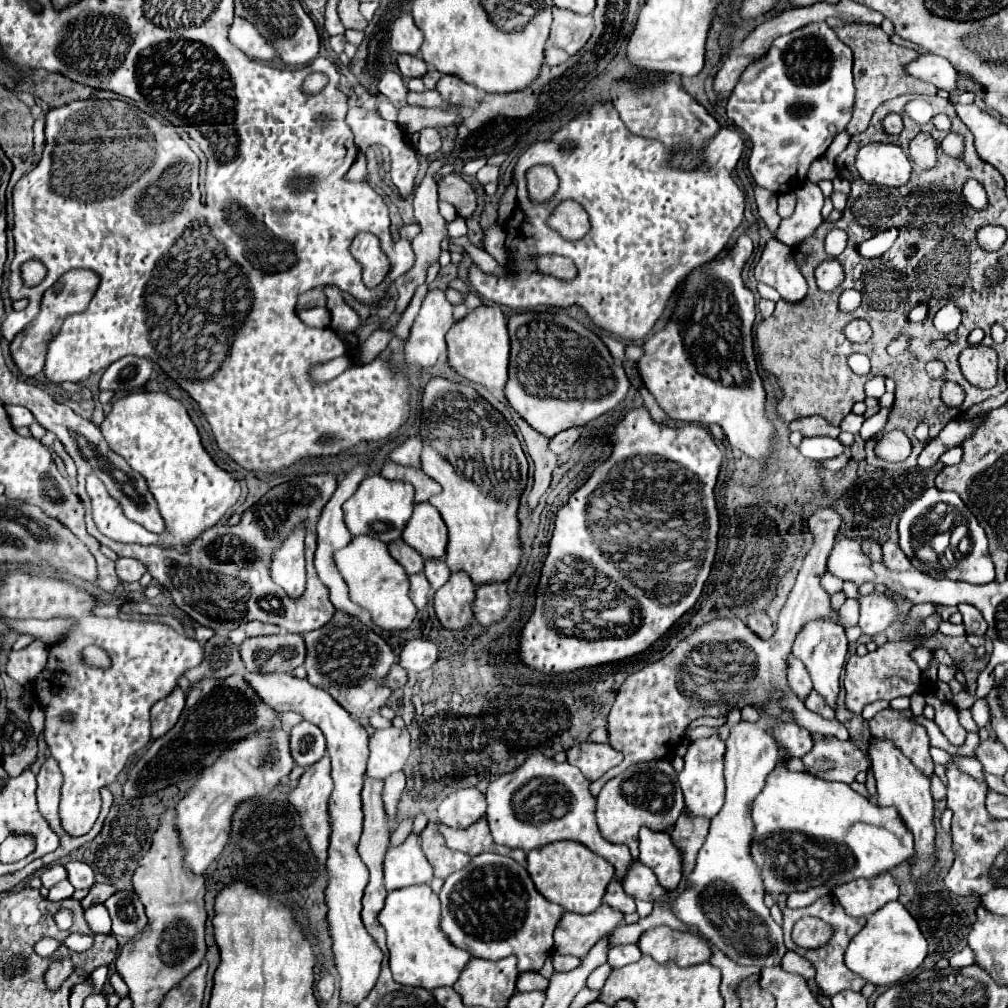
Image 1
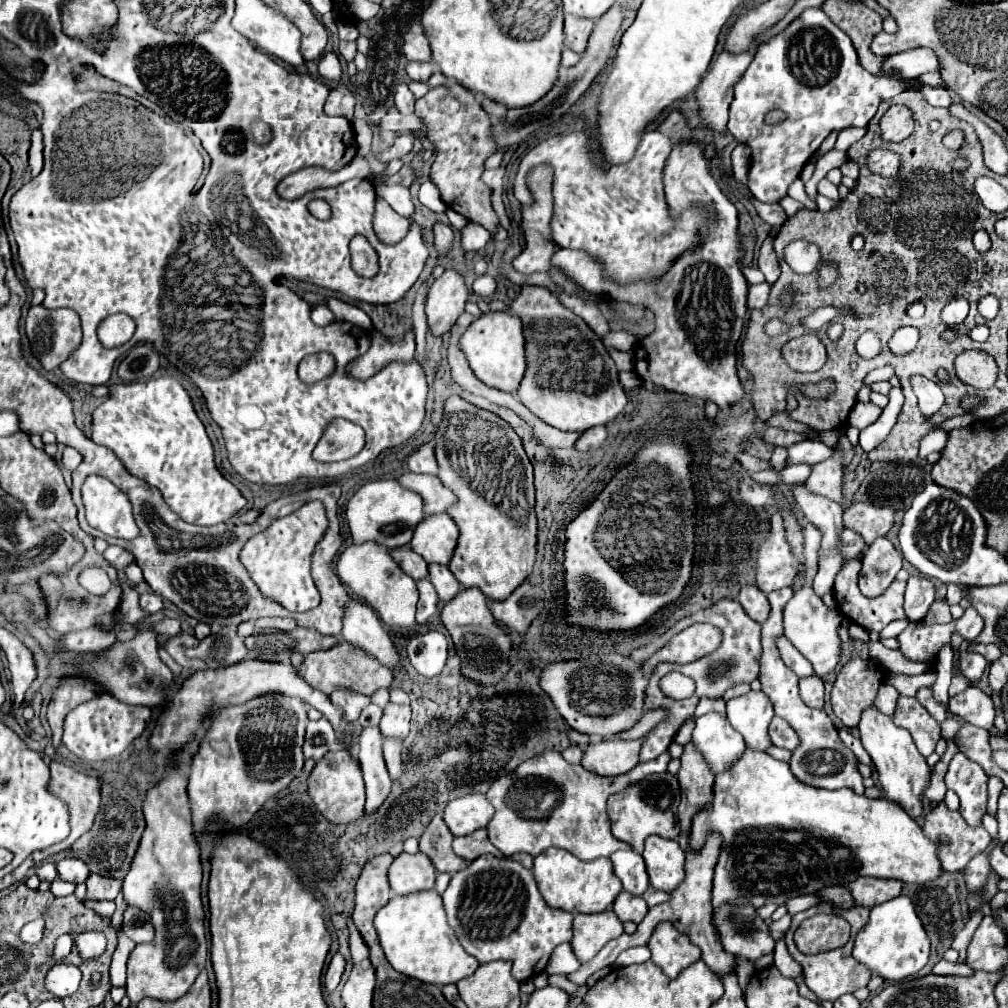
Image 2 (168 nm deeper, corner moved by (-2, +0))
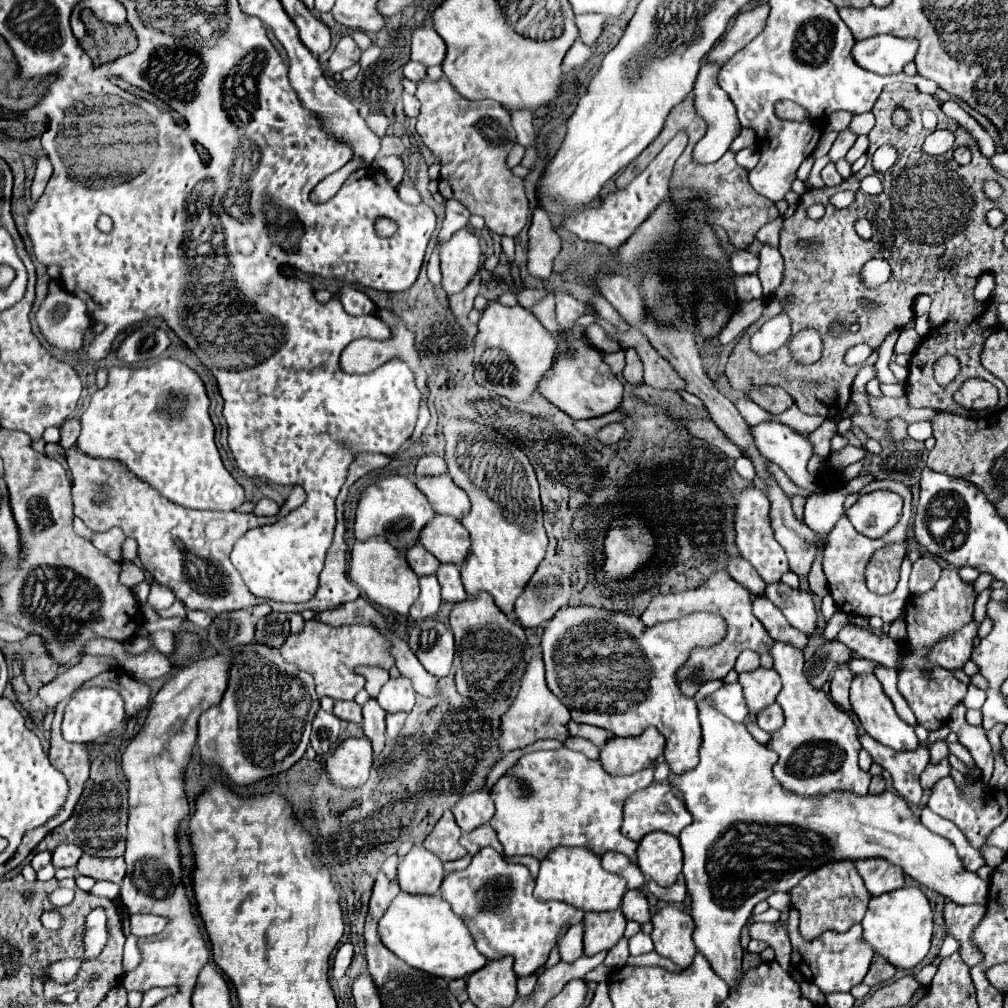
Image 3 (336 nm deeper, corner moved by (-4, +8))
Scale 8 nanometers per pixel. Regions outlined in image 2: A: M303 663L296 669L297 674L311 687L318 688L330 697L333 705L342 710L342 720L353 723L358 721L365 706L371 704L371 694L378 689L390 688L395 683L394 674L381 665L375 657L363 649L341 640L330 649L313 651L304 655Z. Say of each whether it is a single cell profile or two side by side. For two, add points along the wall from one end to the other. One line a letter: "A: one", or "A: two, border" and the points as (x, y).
A: two, border (330, 696), (338, 689), (351, 690), (369, 696)

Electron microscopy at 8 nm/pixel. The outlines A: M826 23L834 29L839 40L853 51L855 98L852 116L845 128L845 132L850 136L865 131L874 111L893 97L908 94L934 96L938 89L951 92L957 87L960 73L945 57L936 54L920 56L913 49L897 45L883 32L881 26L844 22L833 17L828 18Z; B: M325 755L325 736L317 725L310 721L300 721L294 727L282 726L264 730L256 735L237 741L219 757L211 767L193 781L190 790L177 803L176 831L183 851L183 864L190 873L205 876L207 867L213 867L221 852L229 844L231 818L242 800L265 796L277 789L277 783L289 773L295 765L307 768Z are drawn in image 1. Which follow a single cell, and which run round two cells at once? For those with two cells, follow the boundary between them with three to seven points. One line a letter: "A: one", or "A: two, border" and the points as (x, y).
A: two, border (920, 56), (911, 61), (905, 69), (912, 76), (930, 82), (937, 90)
B: two, border (290, 728), (288, 745), (295, 764)

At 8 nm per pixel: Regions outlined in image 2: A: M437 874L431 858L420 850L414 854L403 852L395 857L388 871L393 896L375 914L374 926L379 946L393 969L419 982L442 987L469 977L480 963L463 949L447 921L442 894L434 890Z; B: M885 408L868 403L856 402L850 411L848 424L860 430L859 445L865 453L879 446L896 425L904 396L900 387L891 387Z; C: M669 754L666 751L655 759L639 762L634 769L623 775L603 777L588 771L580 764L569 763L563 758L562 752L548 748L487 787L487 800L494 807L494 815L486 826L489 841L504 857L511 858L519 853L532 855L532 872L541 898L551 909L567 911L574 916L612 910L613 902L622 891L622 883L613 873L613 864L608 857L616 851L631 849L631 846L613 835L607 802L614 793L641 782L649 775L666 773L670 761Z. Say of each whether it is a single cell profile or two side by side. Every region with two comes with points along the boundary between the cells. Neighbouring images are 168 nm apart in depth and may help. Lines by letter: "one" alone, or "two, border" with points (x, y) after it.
A: two, border (433, 890), (413, 893), (393, 895)
B: two, border (883, 408), (880, 415), (873, 422), (860, 430)
C: two, border (534, 858), (551, 846), (565, 848), (583, 860), (592, 860), (598, 857), (607, 858)

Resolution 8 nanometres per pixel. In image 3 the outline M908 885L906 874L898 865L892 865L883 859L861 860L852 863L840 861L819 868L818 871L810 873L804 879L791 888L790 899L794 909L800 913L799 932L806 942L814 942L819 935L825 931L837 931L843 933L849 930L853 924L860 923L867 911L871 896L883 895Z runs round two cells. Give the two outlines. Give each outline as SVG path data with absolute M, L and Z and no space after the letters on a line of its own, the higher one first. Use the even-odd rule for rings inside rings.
M883 859L861 860L855 862L855 867L871 896L883 895L908 885L902 869Z
M850 861L831 863L810 873L791 888L790 899L794 909L800 913L799 932L806 942L814 942L825 931L843 933L853 924L860 923L867 911L871 894L863 879Z

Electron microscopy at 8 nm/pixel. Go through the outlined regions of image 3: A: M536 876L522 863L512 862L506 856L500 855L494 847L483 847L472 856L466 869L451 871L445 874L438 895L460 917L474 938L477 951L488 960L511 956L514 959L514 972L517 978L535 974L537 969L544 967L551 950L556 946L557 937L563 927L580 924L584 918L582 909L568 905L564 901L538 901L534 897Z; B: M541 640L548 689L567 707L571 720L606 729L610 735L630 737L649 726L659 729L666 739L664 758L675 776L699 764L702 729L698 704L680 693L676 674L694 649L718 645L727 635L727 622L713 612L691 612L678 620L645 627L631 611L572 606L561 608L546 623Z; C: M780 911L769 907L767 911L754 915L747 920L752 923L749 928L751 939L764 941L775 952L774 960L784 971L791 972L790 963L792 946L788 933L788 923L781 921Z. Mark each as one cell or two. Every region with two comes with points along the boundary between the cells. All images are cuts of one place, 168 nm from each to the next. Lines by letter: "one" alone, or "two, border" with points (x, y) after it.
A: one
B: one
C: two, border (779, 919), (770, 922), (754, 921), (752, 923)

